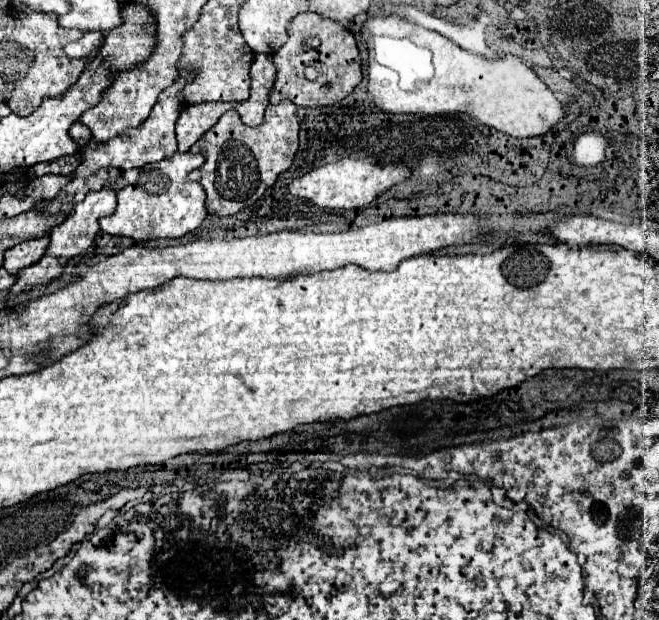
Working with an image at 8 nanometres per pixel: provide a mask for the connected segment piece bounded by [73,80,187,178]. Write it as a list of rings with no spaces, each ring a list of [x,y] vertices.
[[[175,80],[165,92],[159,96],[157,104],[153,106],[153,112],[149,114],[149,120],[141,128],[135,128],[133,132],[125,132],[125,136],[115,136],[113,140],[93,144],[93,140],[81,148],[81,162],[75,168],[73,176],[77,178],[87,178],[99,168],[119,168],[119,170],[129,170],[129,168],[141,168],[149,162],[159,162],[177,152],[177,140],[175,140],[175,122],[181,116],[181,112],[187,108],[187,104],[181,104],[181,92],[185,88],[185,80]]]

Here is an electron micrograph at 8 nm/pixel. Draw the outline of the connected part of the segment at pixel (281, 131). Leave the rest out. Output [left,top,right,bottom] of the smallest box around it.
[189,100,299,216]

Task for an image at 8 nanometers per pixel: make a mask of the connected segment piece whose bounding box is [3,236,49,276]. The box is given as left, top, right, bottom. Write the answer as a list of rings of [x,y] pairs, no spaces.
[[[43,236],[41,240],[27,240],[23,244],[13,246],[11,250],[5,252],[3,268],[15,276],[19,270],[37,264],[37,260],[41,260],[41,256],[45,254],[47,244],[49,244],[49,236]]]

